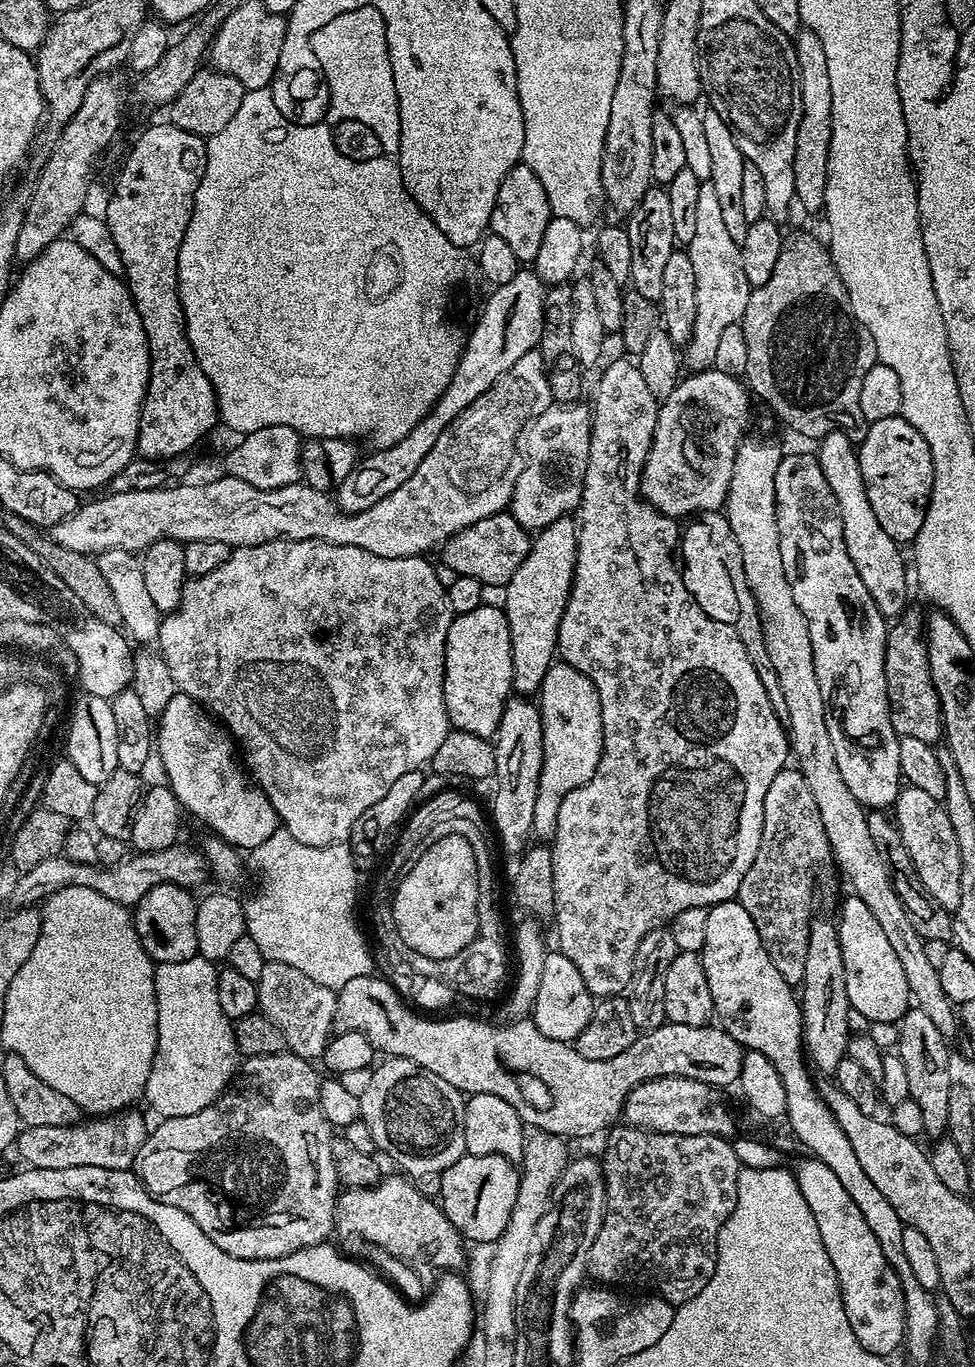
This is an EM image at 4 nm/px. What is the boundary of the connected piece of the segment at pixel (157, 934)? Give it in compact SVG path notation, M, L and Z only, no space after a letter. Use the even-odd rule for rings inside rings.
M163 884L154 886L134 905L132 912L132 925L136 927L138 938L146 950L146 954L156 964L173 964L174 962L186 962L198 955L198 930L196 929L196 905L197 897L187 888L179 888L177 884Z

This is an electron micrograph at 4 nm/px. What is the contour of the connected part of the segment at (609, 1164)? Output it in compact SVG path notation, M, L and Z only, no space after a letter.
M620 1127L607 1133L608 1145L602 1155L606 1206L598 1238L590 1246L587 1275L604 1286L629 1284L629 1289L647 1290L674 1306L685 1304L702 1294L702 1286L714 1278L718 1234L738 1202L740 1159L723 1136L679 1136L676 1132L662 1134L647 1132L645 1128Z

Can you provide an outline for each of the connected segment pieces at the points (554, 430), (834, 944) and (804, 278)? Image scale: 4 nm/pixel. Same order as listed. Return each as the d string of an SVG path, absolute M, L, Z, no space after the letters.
M584 402L553 403L528 423L522 433L524 468L514 486L510 511L519 524L529 530L550 526L558 518L575 513L584 489L586 466L590 458L592 413Z
M817 919L806 948L804 983L799 985L800 1013L804 1016L804 1051L811 1065L824 1072L835 1074L838 1062L847 1056L847 1044L854 1029L848 1021L853 1015L852 1003L846 998L846 966L842 966L842 946L835 923Z
M792 232L783 237L778 260L770 278L748 293L742 327L746 334L746 384L751 395L772 407L772 412L800 436L819 442L831 432L845 432L853 442L864 439L869 421L862 414L858 397L862 378L877 364L870 330L854 318L850 298L832 261L828 245L812 232Z

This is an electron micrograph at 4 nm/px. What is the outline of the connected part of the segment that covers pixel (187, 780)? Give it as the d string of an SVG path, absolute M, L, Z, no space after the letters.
M177 690L174 698L166 702L166 710L162 710L158 717L154 728L154 752L158 760L160 756L160 764L168 775L166 783L178 798L181 809L187 815L189 812L194 819L201 820L211 835L221 836L233 848L251 850L262 846L262 842L266 842L266 838L270 838L270 834L274 834L281 827L270 798L266 798L264 791L246 771L233 737L209 715L204 705L184 692Z

